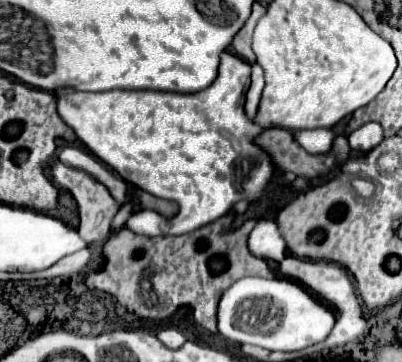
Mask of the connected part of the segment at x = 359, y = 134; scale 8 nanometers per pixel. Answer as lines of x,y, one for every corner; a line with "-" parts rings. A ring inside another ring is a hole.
375,122
365,124
361,128
357,128
351,136
348,137
348,142
352,150
359,152
369,152
371,148
375,148
379,142
383,140
383,128

